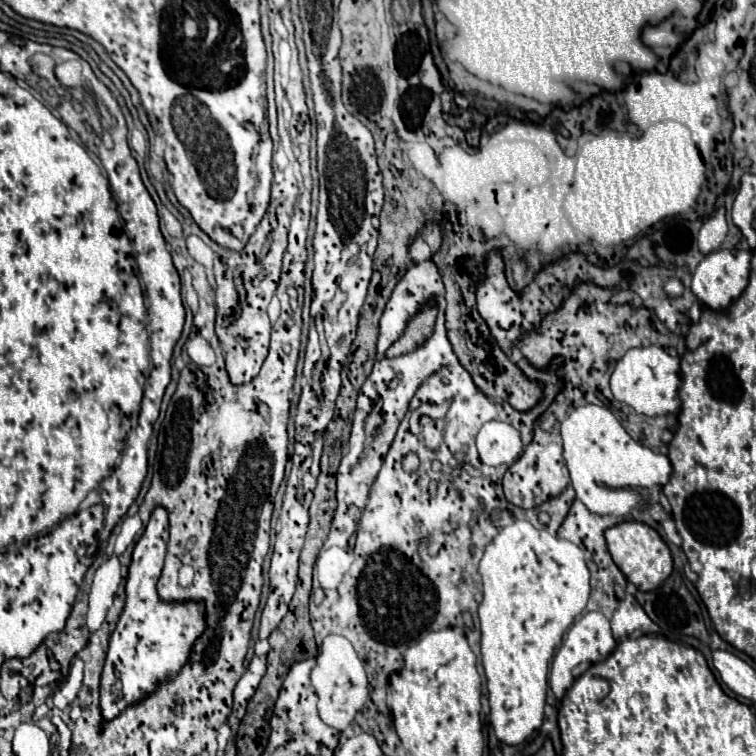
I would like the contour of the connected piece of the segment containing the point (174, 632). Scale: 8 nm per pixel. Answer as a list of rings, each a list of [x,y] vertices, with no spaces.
[[[157,506],[151,512],[151,518],[145,526],[143,536],[135,544],[133,562],[129,566],[129,576],[127,576],[127,586],[125,586],[125,592],[127,592],[125,608],[123,608],[123,614],[117,622],[115,632],[109,638],[109,652],[107,652],[107,660],[105,660],[105,668],[103,668],[103,676],[101,676],[101,714],[105,720],[115,718],[127,706],[141,702],[161,682],[175,678],[179,674],[179,670],[187,664],[195,640],[207,628],[207,608],[205,608],[203,600],[165,602],[159,598],[159,594],[155,590],[155,582],[161,576],[161,568],[163,568],[163,556],[167,552],[167,540],[169,540],[167,510],[163,506]]]

